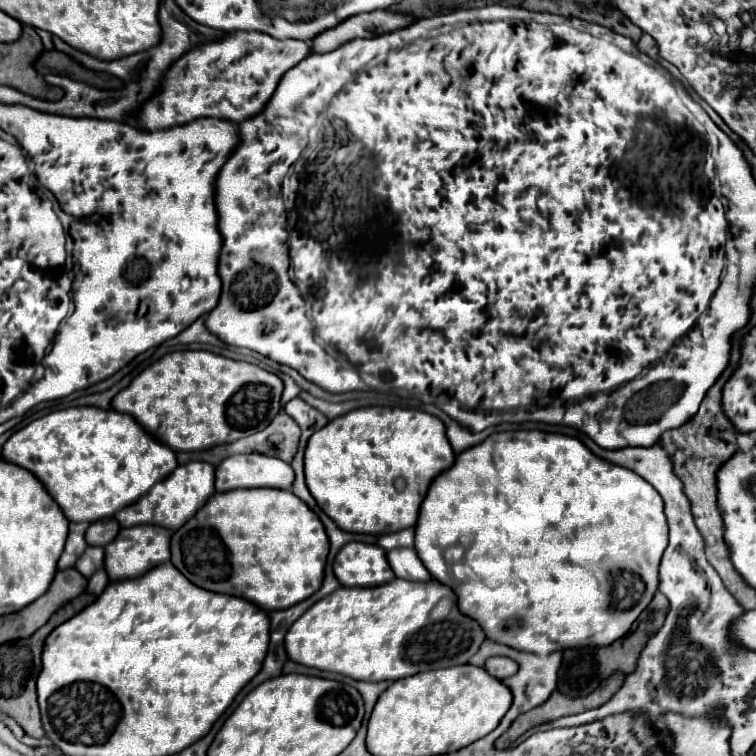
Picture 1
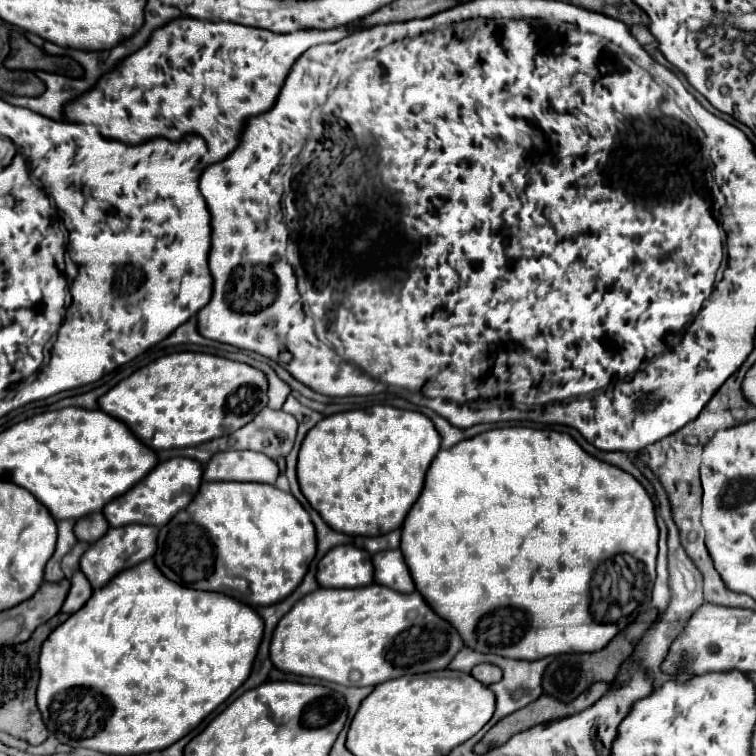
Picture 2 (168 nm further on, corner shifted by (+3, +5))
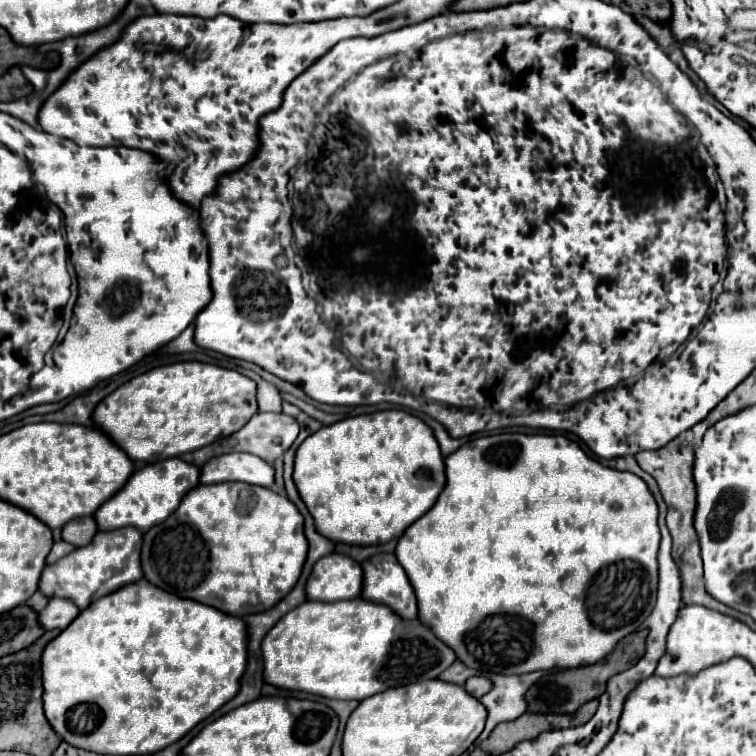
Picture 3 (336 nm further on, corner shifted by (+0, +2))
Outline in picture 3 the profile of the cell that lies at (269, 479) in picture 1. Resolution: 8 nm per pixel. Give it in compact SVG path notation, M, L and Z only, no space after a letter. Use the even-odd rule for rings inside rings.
M240 452L216 456L200 468L202 484L216 484L228 480L240 480L246 484L270 488L274 484L274 468L268 462L262 462L262 458L254 458L254 454Z

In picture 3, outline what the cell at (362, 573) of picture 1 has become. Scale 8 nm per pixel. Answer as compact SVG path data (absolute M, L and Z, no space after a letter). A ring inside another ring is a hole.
M328 554L320 558L306 582L306 600L314 602L338 602L342 598L358 598L362 592L362 568L348 556Z

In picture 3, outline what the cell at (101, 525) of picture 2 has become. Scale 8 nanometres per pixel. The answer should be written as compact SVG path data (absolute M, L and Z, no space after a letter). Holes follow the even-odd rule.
M76 518L74 522L68 522L62 528L62 540L72 544L72 546L88 546L98 532L96 520L90 518Z

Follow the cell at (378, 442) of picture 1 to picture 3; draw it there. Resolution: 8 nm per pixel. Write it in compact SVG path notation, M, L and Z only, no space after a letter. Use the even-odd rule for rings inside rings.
M382 410L344 418L324 426L300 444L294 458L294 482L310 510L318 534L332 542L374 546L400 538L404 530L426 514L446 484L444 458L432 430L416 416L402 410Z

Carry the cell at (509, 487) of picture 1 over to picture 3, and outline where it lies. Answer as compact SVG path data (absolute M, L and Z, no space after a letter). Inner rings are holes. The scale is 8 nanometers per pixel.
M494 434L494 436L482 436L476 440L466 442L464 446L460 446L456 452L452 452L450 456L444 458L446 464L446 486L442 490L442 494L438 496L436 504L432 506L432 510L428 510L422 518L418 518L398 540L396 544L396 558L402 564L402 568L408 574L408 580L414 588L416 600L418 600L418 618L422 618L422 622L426 622L426 626L430 626L430 630L434 630L434 634L438 634L438 638L442 638L442 642L446 642L454 652L456 658L466 664L468 668L474 670L482 670L482 672L494 672L494 674L528 674L528 672L536 672L536 670L552 670L552 668L560 668L560 670L568 670L568 668L578 668L578 666L590 666L596 664L598 660L602 660L604 656L608 656L614 646L628 634L636 632L642 622L648 618L648 614L654 608L656 602L656 586L658 586L658 562L656 562L656 554L658 554L658 544L660 544L660 530L658 530L658 506L654 496L650 494L648 486L644 484L642 478L634 476L632 472L620 472L614 468L606 468L600 462L588 458L580 446L564 436L548 436L548 434Z

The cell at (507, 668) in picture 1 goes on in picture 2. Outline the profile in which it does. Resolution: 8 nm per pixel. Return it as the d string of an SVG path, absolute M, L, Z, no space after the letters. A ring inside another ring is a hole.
M479 663L479 665L473 667L471 675L473 675L477 681L481 681L483 685L491 685L491 683L497 683L497 681L501 679L503 669L499 669L499 667L493 665L493 663Z

